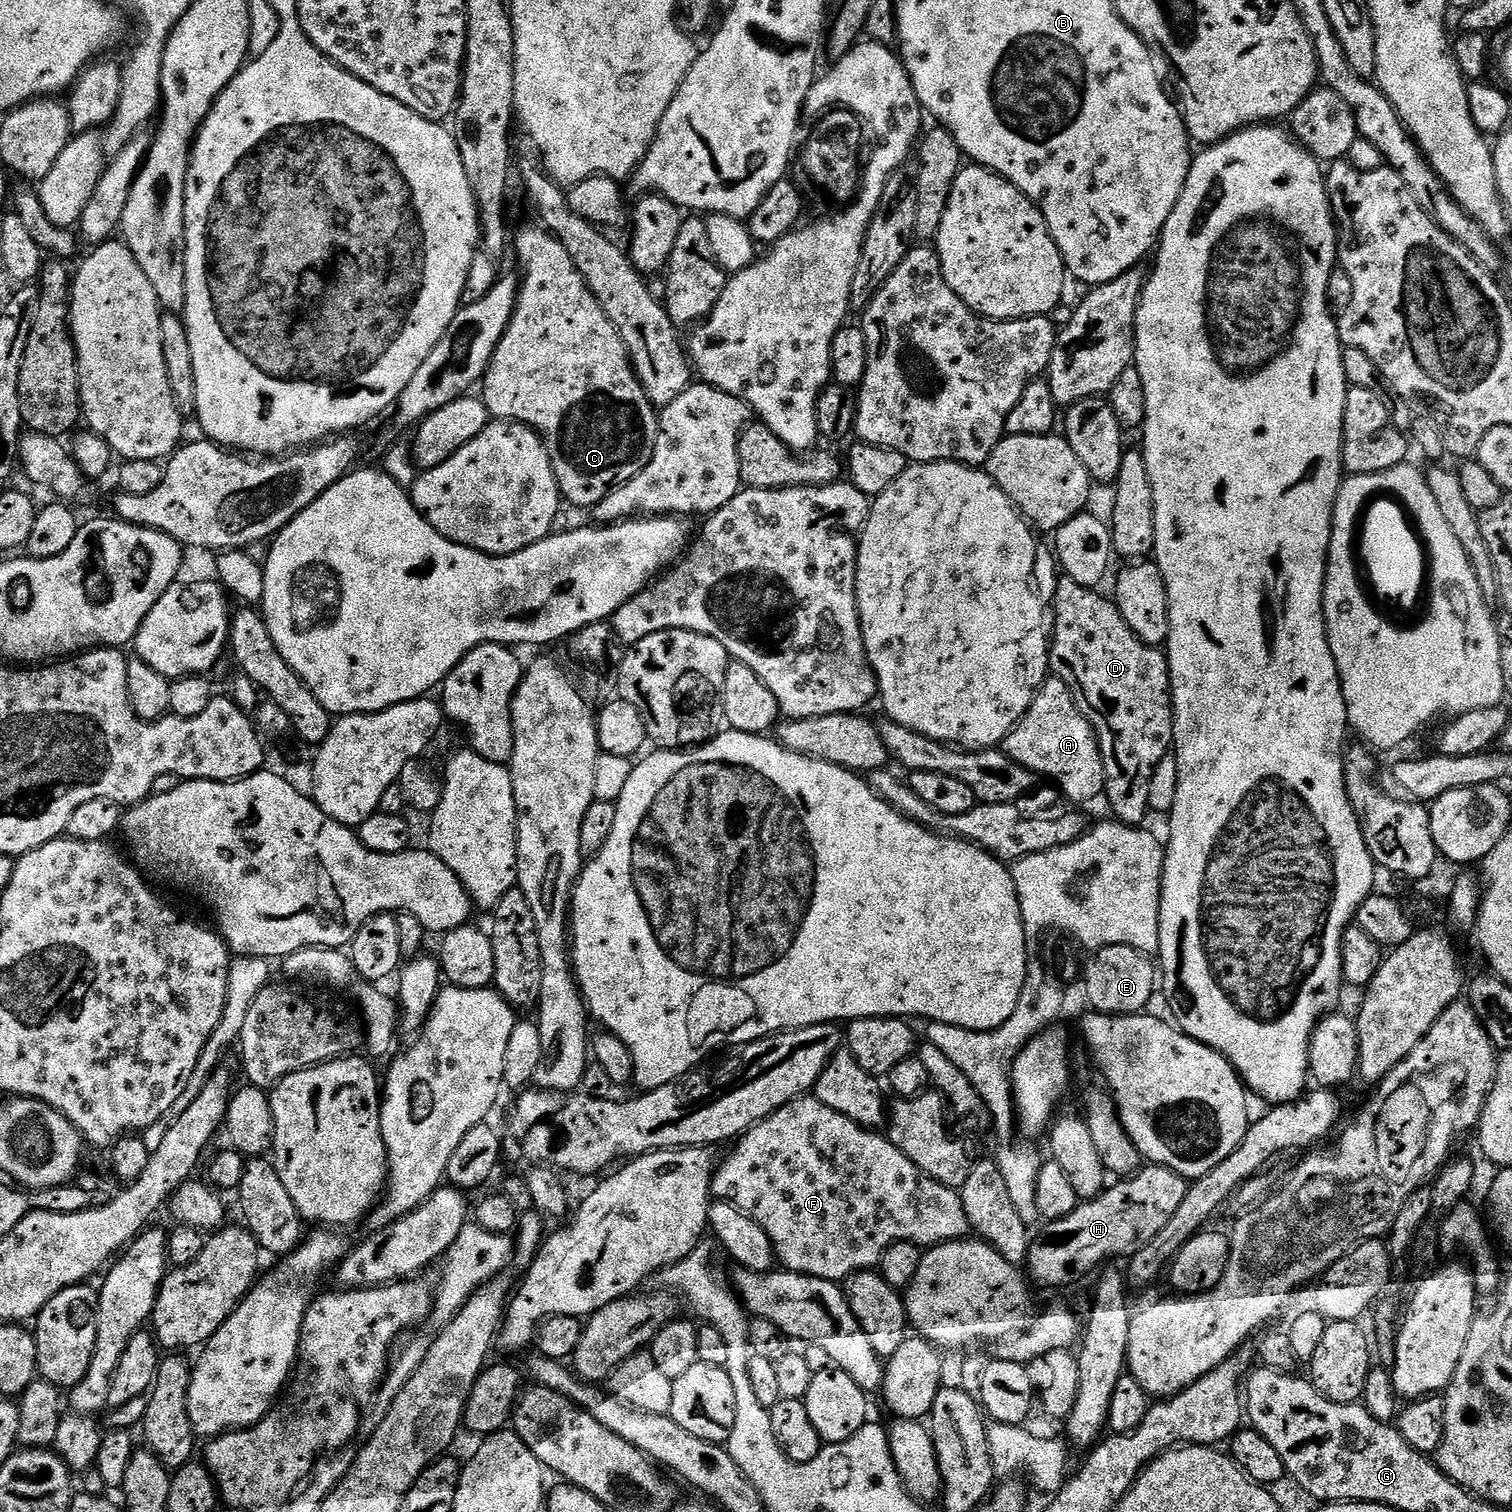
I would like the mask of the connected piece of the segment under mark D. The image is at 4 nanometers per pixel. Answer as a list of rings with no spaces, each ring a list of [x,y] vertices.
[[[1064,578],[1062,582],[1058,584],[1058,587],[1054,592],[1054,630],[1088,630],[1088,632],[1054,632],[1054,656],[1061,660],[1066,667],[1072,671],[1072,676],[1076,679],[1076,684],[1080,687],[1079,695],[1084,695],[1083,703],[1087,705],[1089,709],[1093,708],[1098,715],[1104,719],[1106,727],[1112,731],[1112,748],[1116,751],[1116,764],[1124,771],[1124,776],[1128,780],[1133,780],[1136,784],[1147,785],[1151,781],[1155,771],[1159,768],[1160,763],[1169,755],[1168,747],[1172,744],[1172,672],[1168,669],[1168,660],[1159,652],[1159,647],[1153,646],[1151,643],[1145,642],[1138,637],[1136,632],[1128,624],[1124,613],[1121,609],[1111,604],[1107,595],[1101,594],[1100,597],[1094,598],[1094,592],[1091,592],[1088,588],[1082,588],[1079,584],[1072,583],[1071,580]]]

